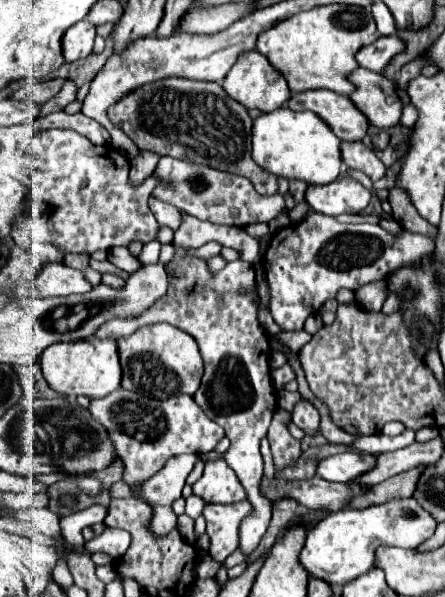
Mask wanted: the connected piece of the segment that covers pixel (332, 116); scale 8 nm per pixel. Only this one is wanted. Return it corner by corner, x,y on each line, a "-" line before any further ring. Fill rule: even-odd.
330,90
296,92
288,100
288,108
314,112
344,142
362,140
368,132
368,120
360,116
360,110
356,110
352,100

